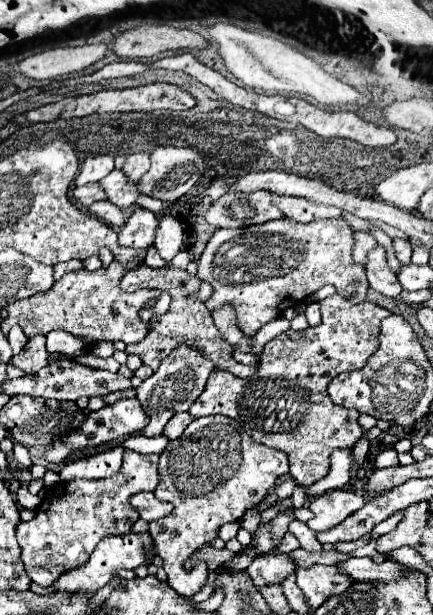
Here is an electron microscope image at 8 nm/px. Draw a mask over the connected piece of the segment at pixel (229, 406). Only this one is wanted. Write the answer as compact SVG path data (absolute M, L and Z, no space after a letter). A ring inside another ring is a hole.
M341 295L323 301L323 321L303 331L287 329L261 353L261 365L251 377L237 377L231 371L217 369L209 377L205 393L189 407L191 417L225 415L243 425L259 443L277 447L289 457L289 475L299 485L311 485L323 479L331 469L331 453L339 447L351 447L363 435L359 411L335 405L329 399L329 381L343 373L361 369L379 345L379 325L391 311L371 301L351 303Z

